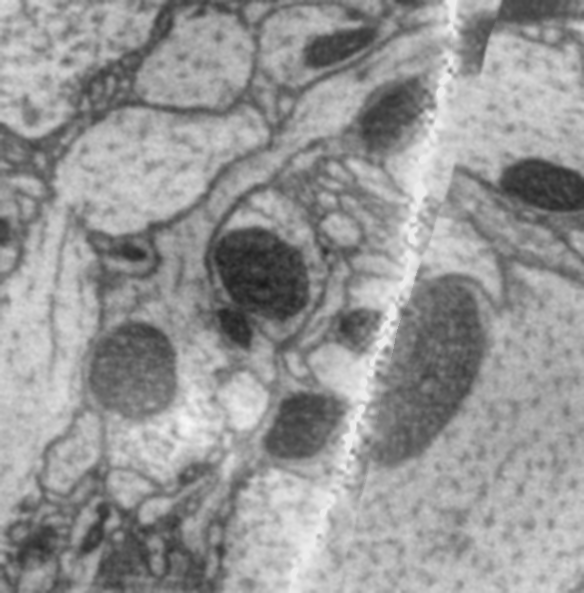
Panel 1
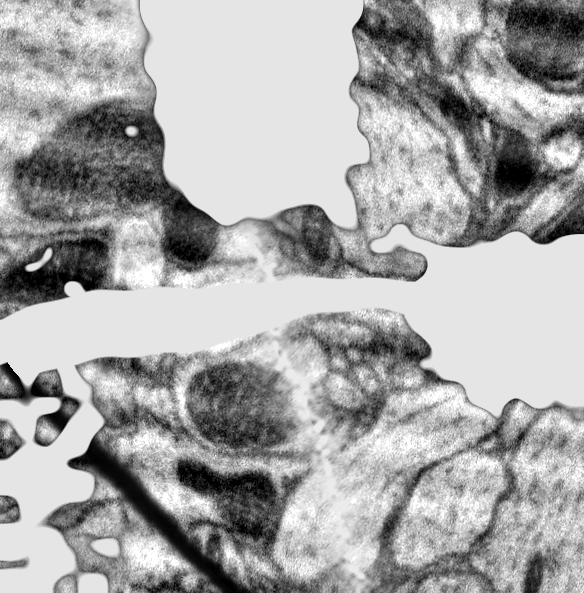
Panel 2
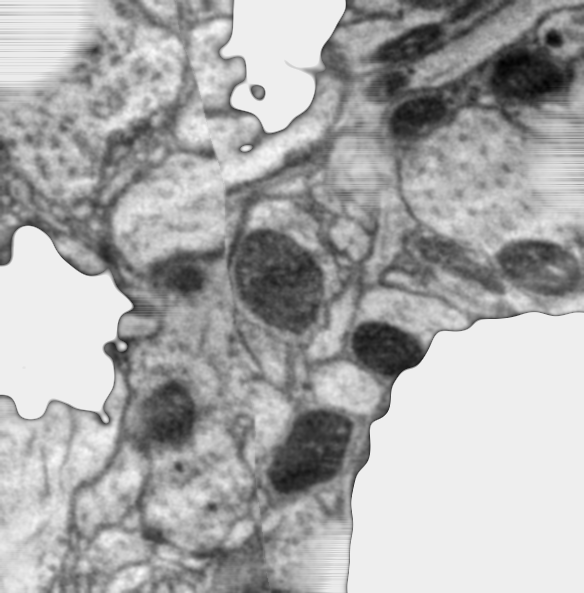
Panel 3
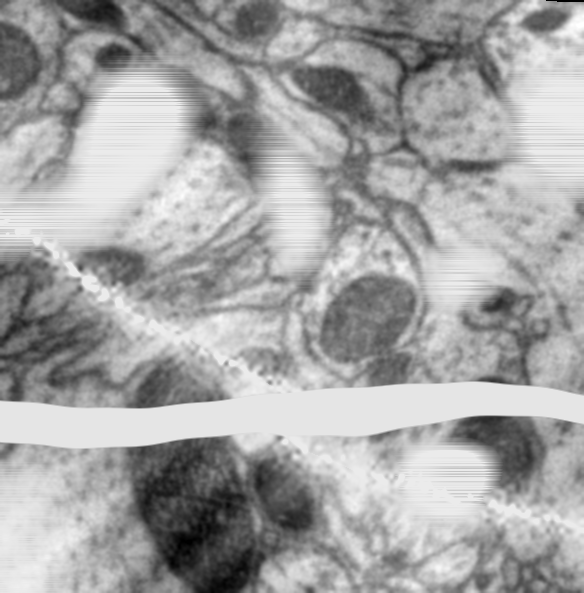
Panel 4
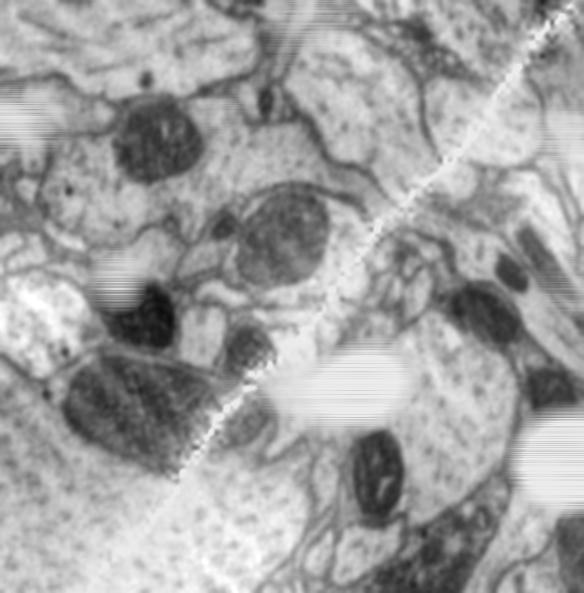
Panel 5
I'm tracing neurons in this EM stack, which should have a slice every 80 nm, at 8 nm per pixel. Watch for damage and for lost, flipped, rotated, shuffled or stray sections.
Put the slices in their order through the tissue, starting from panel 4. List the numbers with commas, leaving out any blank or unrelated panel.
4, 1, 5, 3, 2

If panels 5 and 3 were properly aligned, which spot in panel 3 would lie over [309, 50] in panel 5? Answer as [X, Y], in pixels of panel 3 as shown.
[113, 253]

